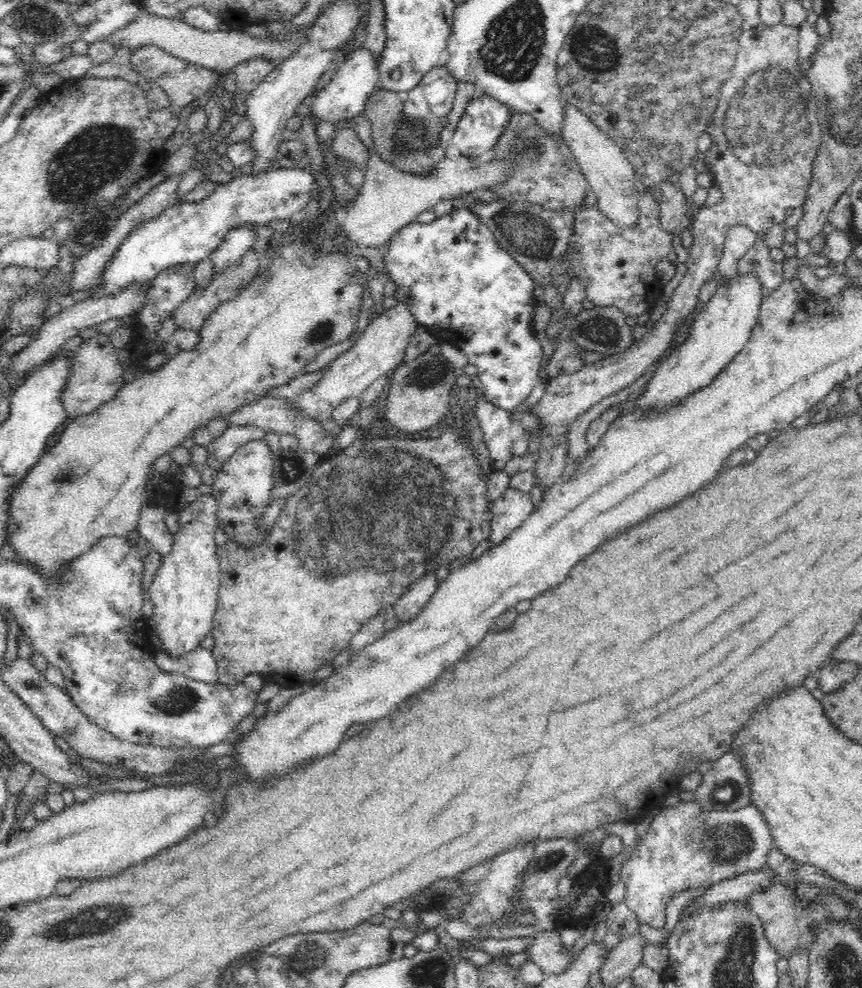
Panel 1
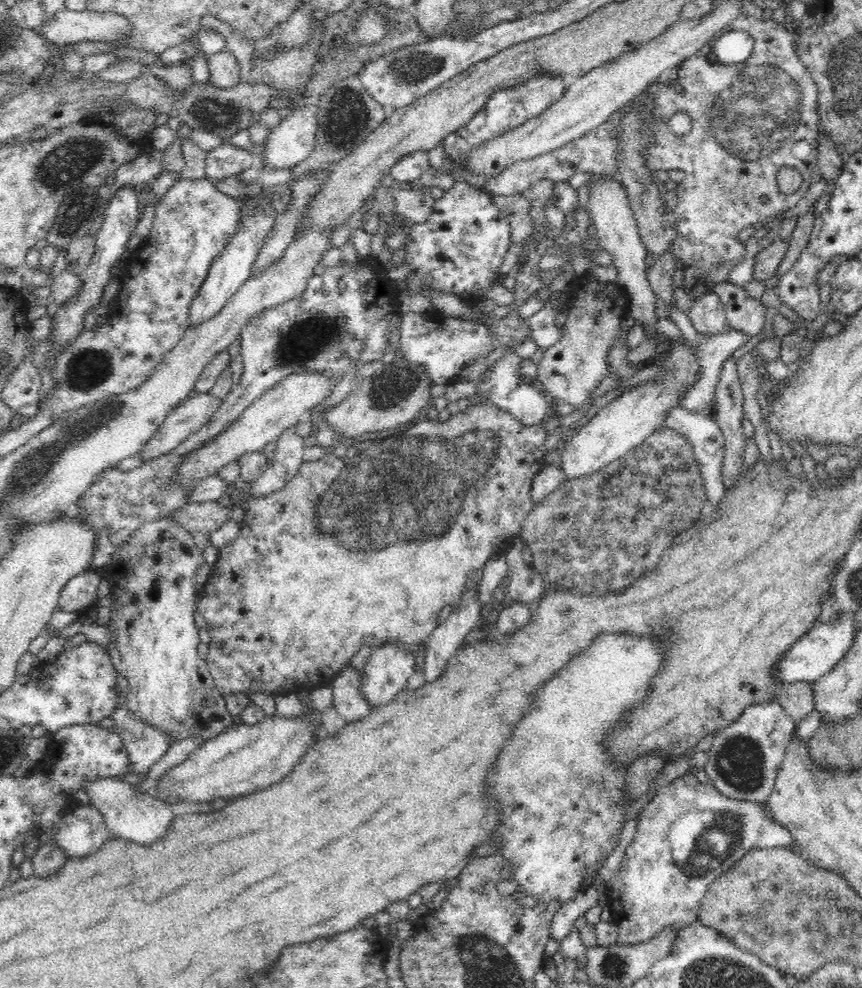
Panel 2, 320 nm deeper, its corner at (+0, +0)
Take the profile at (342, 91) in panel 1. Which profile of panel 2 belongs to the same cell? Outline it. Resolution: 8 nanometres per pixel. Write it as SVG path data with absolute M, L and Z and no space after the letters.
M311 99L306 107L292 110L291 116L271 128L270 135L263 143L261 161L257 161L259 167L282 170L306 160L316 145L317 111L316 99Z

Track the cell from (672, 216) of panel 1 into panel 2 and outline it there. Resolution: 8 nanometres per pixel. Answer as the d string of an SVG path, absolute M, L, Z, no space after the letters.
M668 250L666 254L662 254L654 264L647 269L647 279L651 289L656 295L656 316L658 318L669 318L668 312L672 308L674 300L674 282L672 275L674 274L675 255Z

